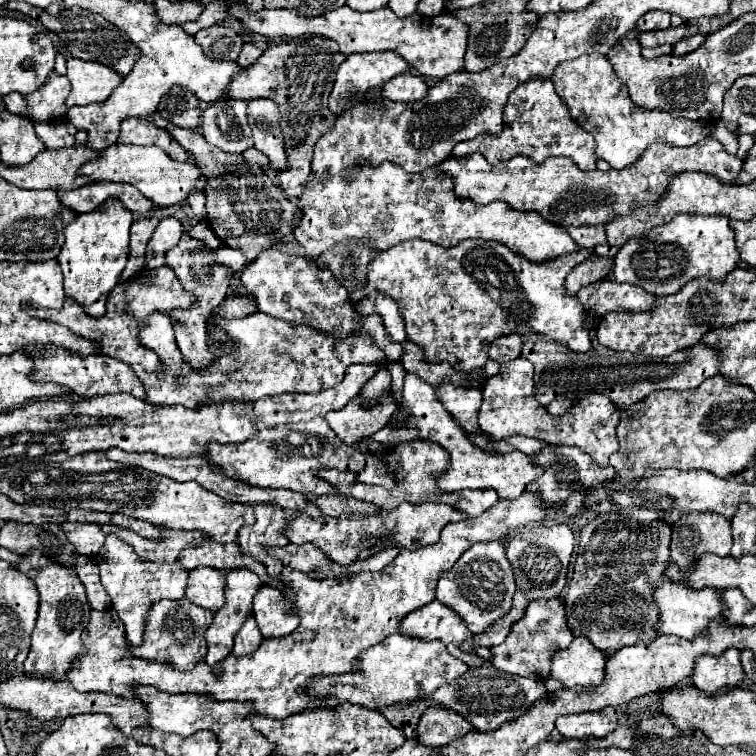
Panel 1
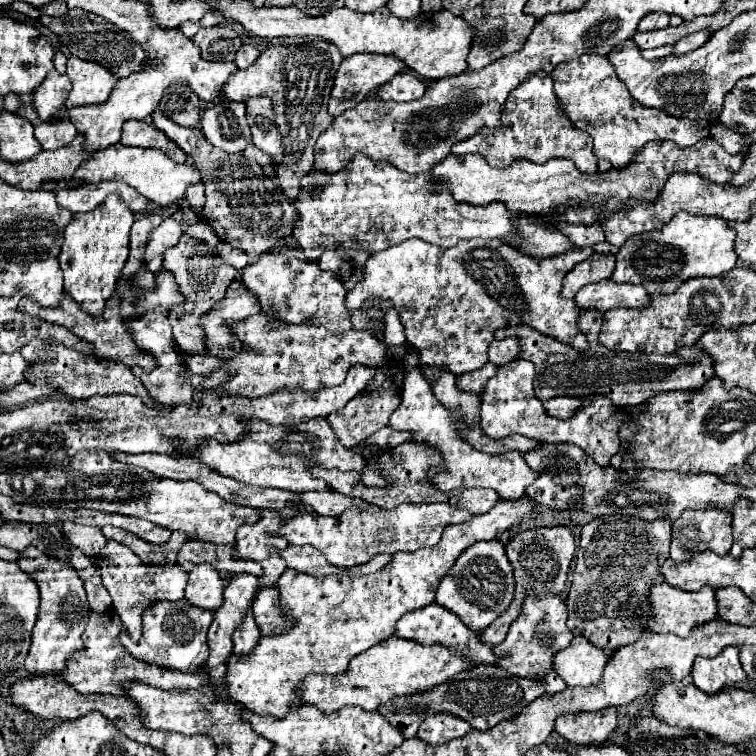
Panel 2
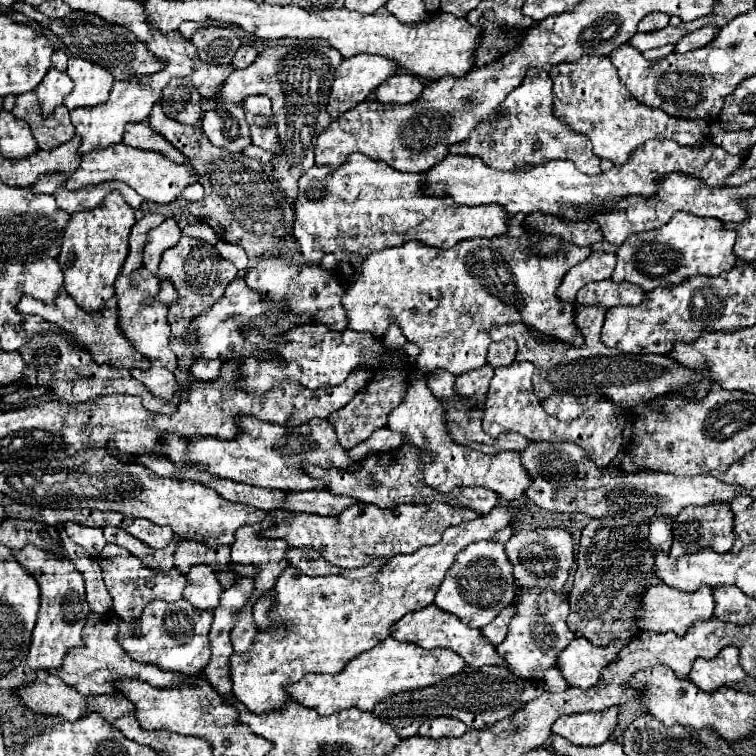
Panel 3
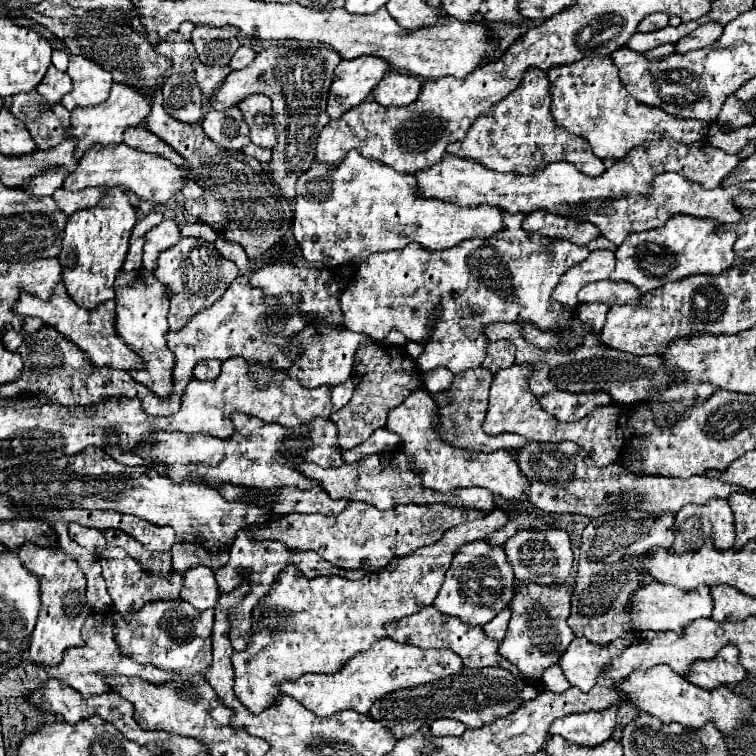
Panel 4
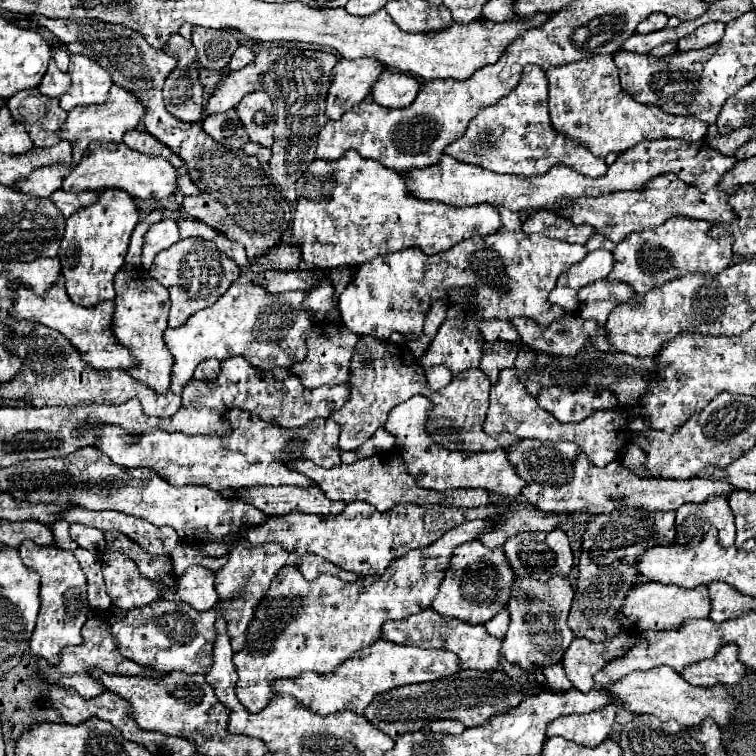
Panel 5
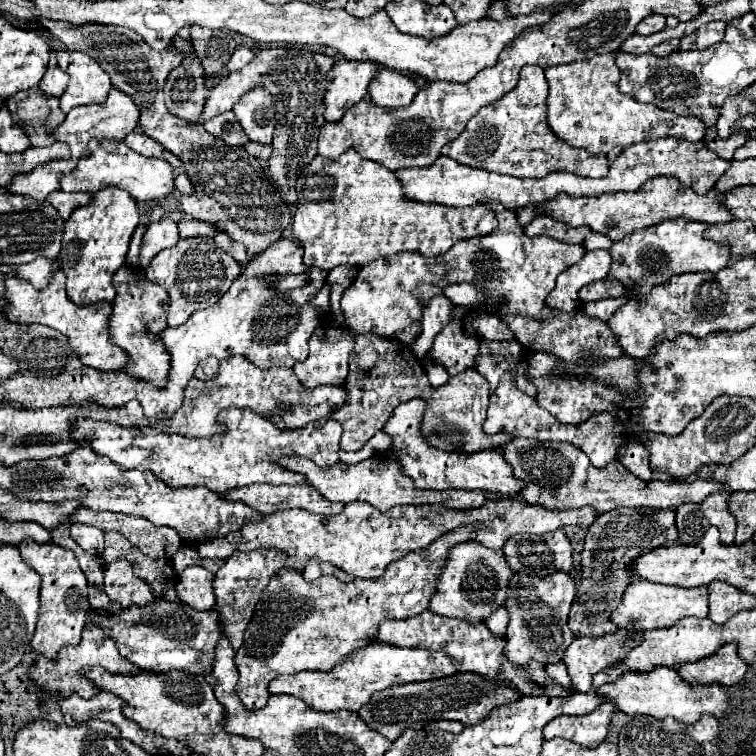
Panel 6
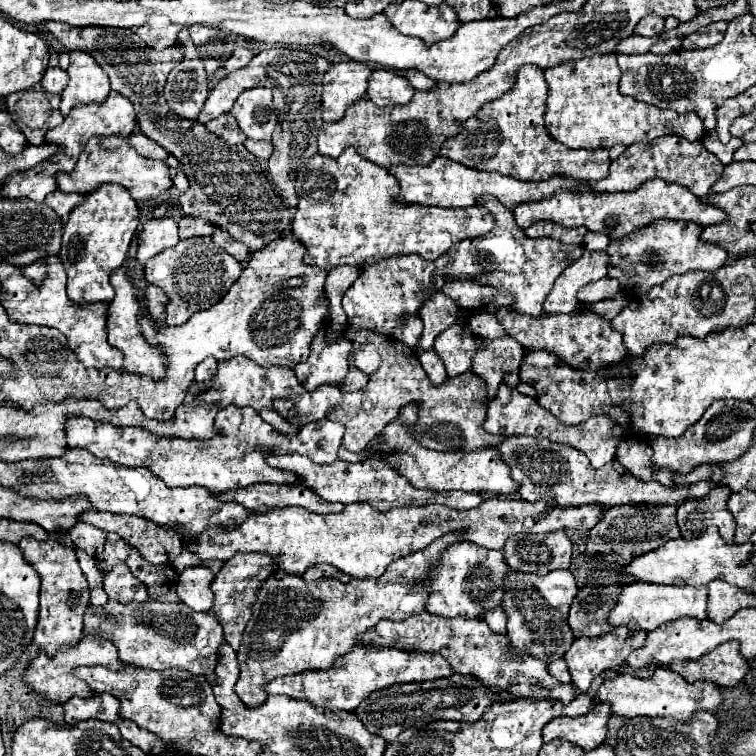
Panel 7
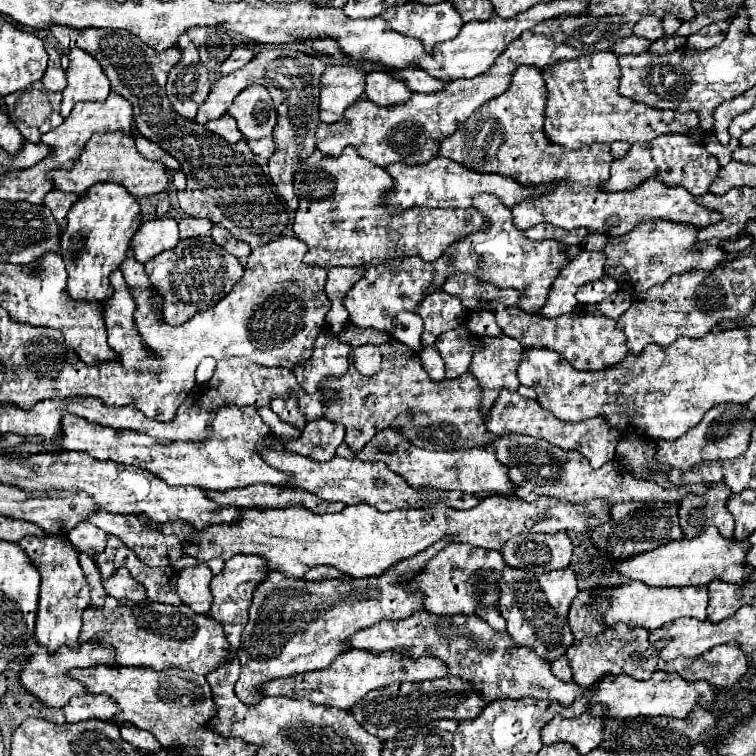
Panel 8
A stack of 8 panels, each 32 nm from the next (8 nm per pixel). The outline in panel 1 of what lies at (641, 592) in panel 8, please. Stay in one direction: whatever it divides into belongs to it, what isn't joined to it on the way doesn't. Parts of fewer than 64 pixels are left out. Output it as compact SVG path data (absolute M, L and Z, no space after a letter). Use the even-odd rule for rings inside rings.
M664 582L664 584L654 588L654 598L656 598L658 608L660 608L662 628L658 626L658 630L662 630L662 634L674 634L674 636L692 640L692 636L706 632L708 624L714 622L714 620L730 624L728 620L724 620L724 614L720 612L720 592L714 590L714 588L696 590L696 588L690 588L686 584Z

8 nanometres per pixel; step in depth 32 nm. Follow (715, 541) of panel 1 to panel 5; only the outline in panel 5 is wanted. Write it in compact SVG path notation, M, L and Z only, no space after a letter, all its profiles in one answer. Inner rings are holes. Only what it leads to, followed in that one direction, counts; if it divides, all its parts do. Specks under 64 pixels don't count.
M712 496L704 504L684 504L676 512L676 540L674 544L680 548L692 548L696 536L704 536L710 528L718 530L718 544L728 548L734 544L734 516L728 508L728 498L724 496Z

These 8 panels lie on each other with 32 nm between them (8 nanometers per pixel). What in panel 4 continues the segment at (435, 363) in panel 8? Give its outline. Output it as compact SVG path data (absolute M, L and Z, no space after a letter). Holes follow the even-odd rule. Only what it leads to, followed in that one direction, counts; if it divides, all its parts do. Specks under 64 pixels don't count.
M436 368L424 374L424 386L432 392L432 394L440 394L440 392L448 392L448 388L452 386L454 374L448 372L446 368Z

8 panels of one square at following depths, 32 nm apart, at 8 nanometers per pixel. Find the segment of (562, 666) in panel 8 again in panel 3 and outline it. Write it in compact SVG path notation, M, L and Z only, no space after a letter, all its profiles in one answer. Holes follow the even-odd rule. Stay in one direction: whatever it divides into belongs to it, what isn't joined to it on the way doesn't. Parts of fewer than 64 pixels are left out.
M550 668L546 674L544 674L544 688L548 692L562 692L568 688L568 682L562 680L560 672L556 672L556 668Z

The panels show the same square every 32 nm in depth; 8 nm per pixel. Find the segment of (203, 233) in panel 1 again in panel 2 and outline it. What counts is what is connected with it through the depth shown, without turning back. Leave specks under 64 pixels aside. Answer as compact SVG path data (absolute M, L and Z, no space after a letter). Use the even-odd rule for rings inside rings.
M198 220L196 224L188 226L186 228L186 234L192 236L192 238L196 238L196 240L202 240L202 242L214 246L214 248L220 244L220 238L216 236L216 232L212 232L212 228L204 220Z

